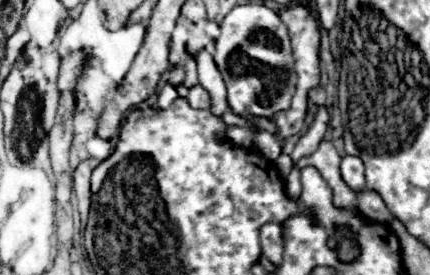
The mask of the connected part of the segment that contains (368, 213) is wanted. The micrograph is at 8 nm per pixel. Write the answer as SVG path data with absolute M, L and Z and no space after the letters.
M365 190L361 194L357 194L357 200L359 200L359 212L367 218L367 220L373 220L373 222L391 222L391 212L389 208L385 206L385 202L381 200L381 196L373 190Z

